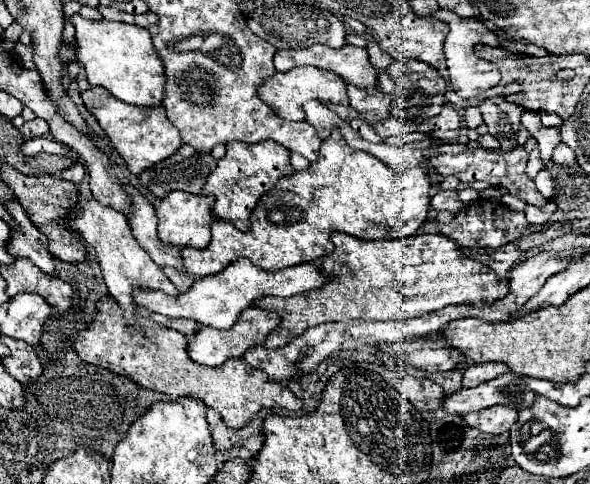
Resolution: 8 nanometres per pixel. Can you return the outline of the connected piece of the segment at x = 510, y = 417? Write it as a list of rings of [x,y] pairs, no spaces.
[[[497,406],[497,408],[483,408],[481,412],[471,412],[463,416],[465,422],[481,432],[489,432],[489,434],[503,434],[509,432],[511,424],[517,422],[517,410],[515,408],[505,408],[505,406]]]

